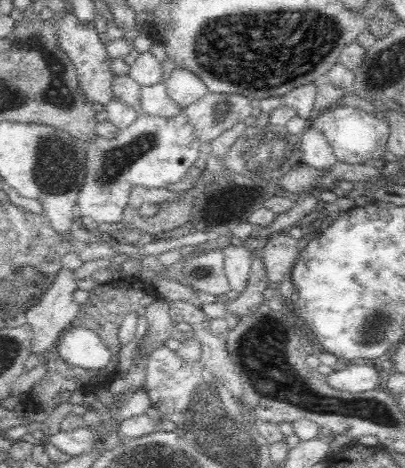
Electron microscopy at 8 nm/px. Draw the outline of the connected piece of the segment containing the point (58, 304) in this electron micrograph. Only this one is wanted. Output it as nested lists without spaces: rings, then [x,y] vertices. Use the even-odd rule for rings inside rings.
[[[62,267],[49,290],[39,299],[39,303],[26,313],[26,324],[31,326],[34,331],[34,338],[30,347],[31,352],[44,355],[45,352],[51,350],[77,319],[80,305],[75,302],[75,297],[73,297],[73,292],[77,288],[79,288],[79,280],[75,278],[75,271]]]

